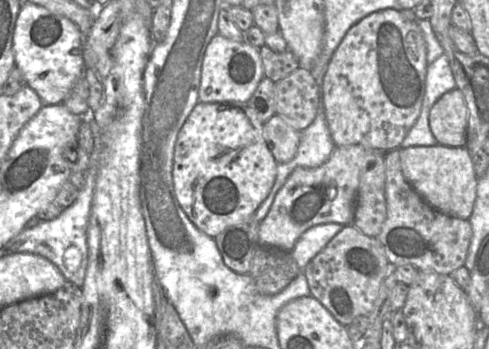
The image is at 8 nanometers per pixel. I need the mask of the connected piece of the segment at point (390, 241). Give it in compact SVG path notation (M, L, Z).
M399 149L386 152L385 164L387 216L376 238L382 244L389 263L392 266L411 264L419 271L443 275L450 275L465 266L472 238L469 220L443 214L423 200L403 175Z

